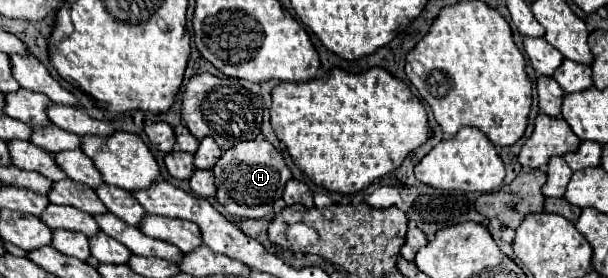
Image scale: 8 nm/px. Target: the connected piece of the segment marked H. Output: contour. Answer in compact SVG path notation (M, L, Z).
M265 139L243 141L239 145L229 147L213 167L217 201L225 207L229 215L261 219L273 211L273 205L283 195L285 183L291 179L291 171L287 169L283 155Z

